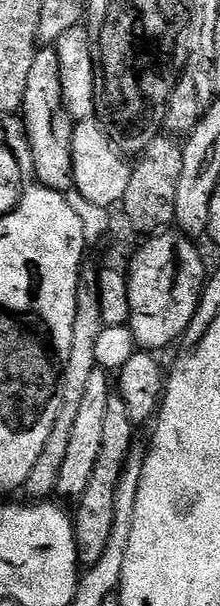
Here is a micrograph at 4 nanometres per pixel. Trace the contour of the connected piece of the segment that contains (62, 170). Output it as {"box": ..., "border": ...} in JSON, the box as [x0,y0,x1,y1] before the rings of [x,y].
{"box":[20,48,76,194],"border":[[[39,48],[36,52],[36,60],[32,60],[32,69],[24,91],[24,104],[20,117],[30,137],[34,171],[38,181],[56,192],[69,194],[74,189],[72,140],[76,123],[64,104],[64,92],[60,88],[60,60],[57,49]]]}

